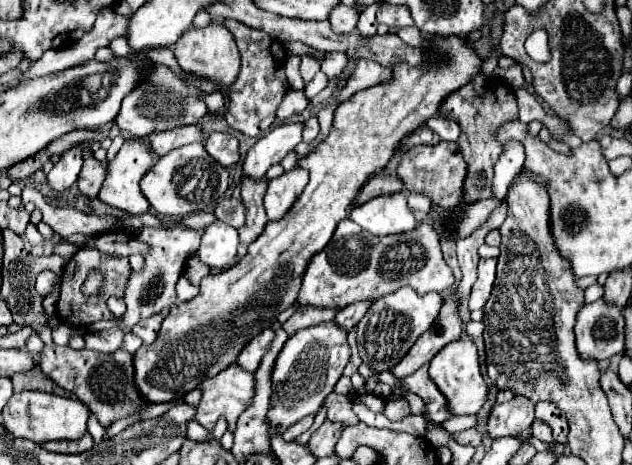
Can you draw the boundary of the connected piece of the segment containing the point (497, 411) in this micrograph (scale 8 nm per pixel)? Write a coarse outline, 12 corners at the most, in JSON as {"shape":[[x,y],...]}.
{"shape":[[523,396],[497,404],[491,438],[527,434],[535,404]]}

